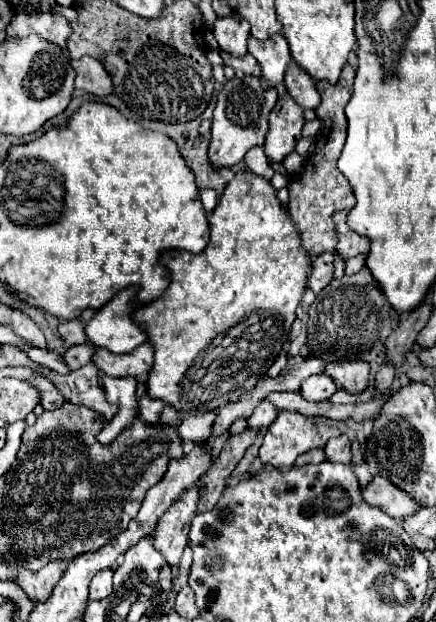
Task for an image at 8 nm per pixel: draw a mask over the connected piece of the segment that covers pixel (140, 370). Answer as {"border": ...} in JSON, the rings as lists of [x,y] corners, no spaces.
{"border":[[[143,342],[133,352],[123,356],[115,356],[97,348],[93,354],[93,364],[107,376],[135,376],[137,380],[145,380],[147,368],[151,368],[151,348],[147,348],[147,342]]]}

